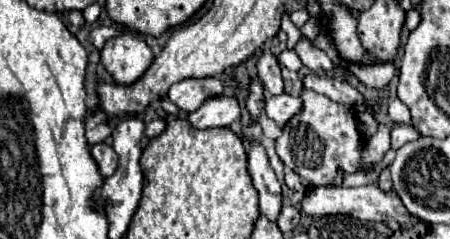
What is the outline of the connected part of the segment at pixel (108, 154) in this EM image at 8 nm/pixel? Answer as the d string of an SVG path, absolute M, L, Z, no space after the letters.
M95 144L91 148L91 156L93 156L93 160L95 160L97 168L99 168L99 174L103 178L111 176L117 170L117 154L115 154L115 150L111 146Z

